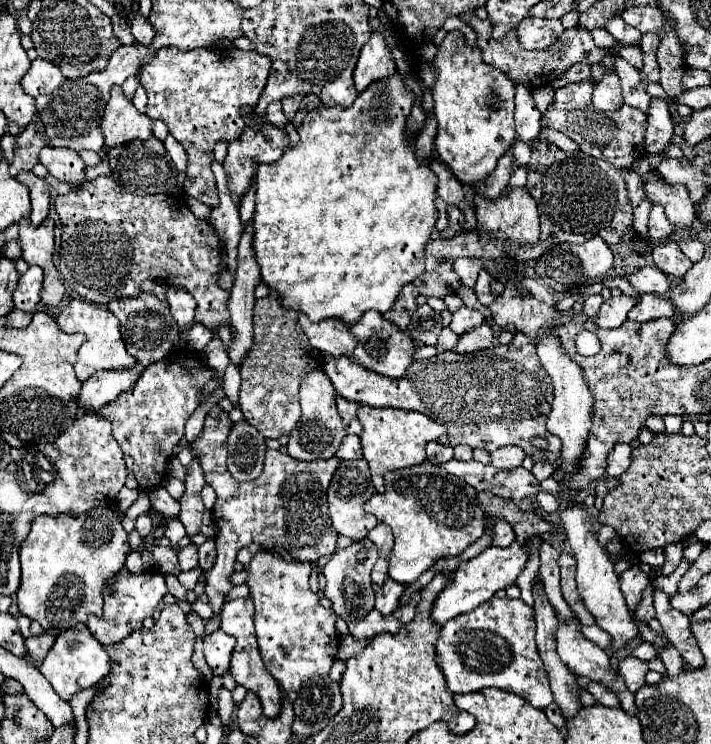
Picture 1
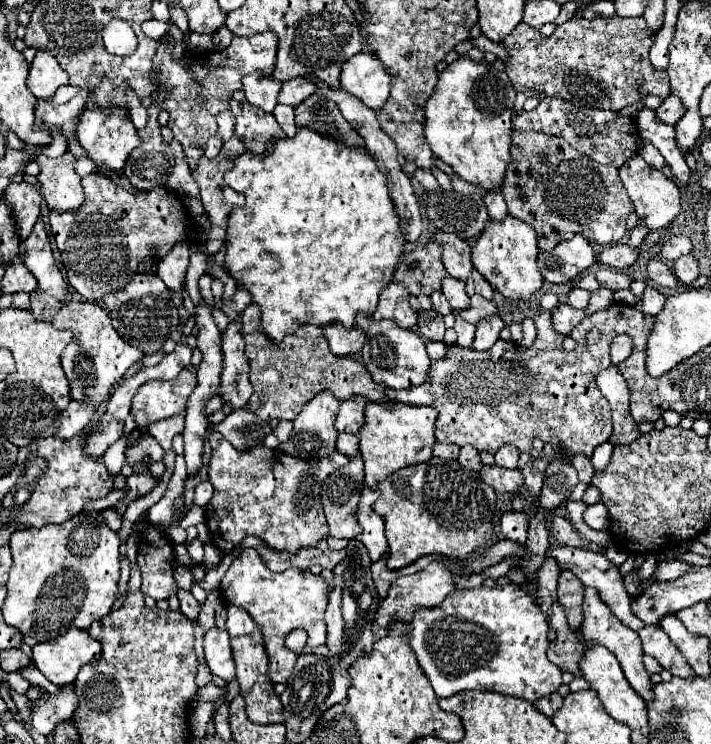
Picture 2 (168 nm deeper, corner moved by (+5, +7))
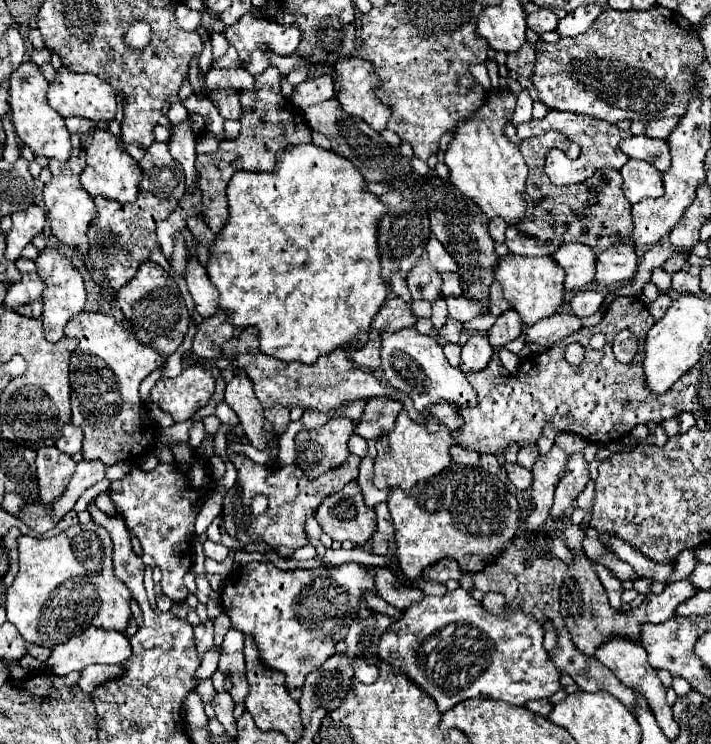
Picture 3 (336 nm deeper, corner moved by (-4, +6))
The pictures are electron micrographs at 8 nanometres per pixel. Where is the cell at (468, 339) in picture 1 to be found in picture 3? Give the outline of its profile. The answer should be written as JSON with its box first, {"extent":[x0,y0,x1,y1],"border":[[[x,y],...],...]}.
{"extent":[489,310,521,348],"border":[[[507,310],[507,314],[497,316],[495,324],[489,330],[489,342],[493,348],[503,348],[507,342],[515,340],[521,334],[521,318],[515,310]]]}

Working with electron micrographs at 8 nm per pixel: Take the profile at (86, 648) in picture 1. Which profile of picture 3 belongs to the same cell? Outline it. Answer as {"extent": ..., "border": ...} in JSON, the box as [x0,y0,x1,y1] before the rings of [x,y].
{"extent":[47,626,131,676],"border":[[[89,626],[81,636],[73,636],[65,644],[59,644],[51,650],[51,656],[47,660],[47,666],[57,676],[67,676],[69,672],[81,672],[89,664],[121,664],[131,656],[129,640],[123,632],[115,630],[101,630]]]}

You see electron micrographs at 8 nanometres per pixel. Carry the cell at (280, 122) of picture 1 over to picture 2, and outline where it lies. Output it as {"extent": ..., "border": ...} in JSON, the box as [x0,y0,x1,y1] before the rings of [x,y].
{"extent":[242,73,282,111],"border":[[[250,73],[246,77],[242,77],[242,89],[246,93],[246,99],[264,109],[264,111],[272,111],[274,105],[278,103],[278,93],[280,93],[280,87],[282,83],[276,81],[272,75],[266,75],[266,73]]]}

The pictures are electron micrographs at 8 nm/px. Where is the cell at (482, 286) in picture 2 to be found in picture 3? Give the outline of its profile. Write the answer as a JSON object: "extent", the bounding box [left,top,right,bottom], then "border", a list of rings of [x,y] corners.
{"extent":[489,280,511,316],"border":[[[495,280],[495,282],[491,284],[491,292],[489,292],[489,312],[491,312],[493,316],[499,316],[499,314],[503,314],[503,312],[509,310],[509,308],[511,308],[511,304],[503,298],[501,286],[499,286],[499,282]]]}

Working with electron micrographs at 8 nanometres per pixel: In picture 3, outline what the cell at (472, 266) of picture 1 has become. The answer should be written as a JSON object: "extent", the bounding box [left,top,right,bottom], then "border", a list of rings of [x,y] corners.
{"extent":[427,238,459,272],"border":[[[429,238],[427,242],[427,256],[431,260],[431,264],[435,266],[437,272],[459,272],[457,262],[451,258],[451,254],[443,248],[443,244],[437,238]]]}

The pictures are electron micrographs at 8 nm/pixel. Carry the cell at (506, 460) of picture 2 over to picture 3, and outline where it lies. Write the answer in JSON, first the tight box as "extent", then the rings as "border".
{"extent":[517,444,539,470],"border":[[[533,444],[533,446],[527,446],[527,448],[519,450],[519,454],[517,454],[517,464],[523,466],[523,468],[527,468],[527,470],[531,470],[531,466],[533,466],[535,460],[537,460],[537,456],[539,456],[537,446],[535,446],[535,444]]]}

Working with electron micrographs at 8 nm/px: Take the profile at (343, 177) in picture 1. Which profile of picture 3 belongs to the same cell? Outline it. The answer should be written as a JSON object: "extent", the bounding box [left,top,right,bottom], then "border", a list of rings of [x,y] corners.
{"extent":[207,144,389,364],"border":[[[297,144],[297,146],[285,146],[277,154],[277,164],[271,172],[247,172],[239,170],[233,174],[227,186],[227,198],[229,198],[229,222],[225,224],[223,232],[219,238],[215,238],[215,246],[211,252],[211,260],[207,266],[207,274],[211,276],[211,282],[219,290],[219,308],[229,314],[231,322],[235,326],[255,326],[259,330],[259,350],[267,356],[273,356],[283,362],[303,362],[303,364],[313,364],[319,356],[333,352],[339,346],[345,346],[353,338],[359,342],[367,342],[367,334],[371,330],[371,322],[379,308],[387,300],[387,290],[389,286],[381,278],[381,258],[379,258],[379,222],[383,214],[387,214],[389,206],[379,200],[373,192],[367,188],[367,180],[347,162],[347,158],[339,158],[333,150],[325,150],[315,144]]]}

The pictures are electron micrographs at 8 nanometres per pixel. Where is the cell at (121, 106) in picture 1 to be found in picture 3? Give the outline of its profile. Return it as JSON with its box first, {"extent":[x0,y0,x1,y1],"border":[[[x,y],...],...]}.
{"extent":[81,130,141,202],"border":[[[95,130],[93,140],[87,148],[87,166],[81,172],[81,184],[91,196],[103,196],[117,202],[135,202],[141,182],[141,168],[139,164],[119,146],[119,136],[111,134],[109,130]]]}

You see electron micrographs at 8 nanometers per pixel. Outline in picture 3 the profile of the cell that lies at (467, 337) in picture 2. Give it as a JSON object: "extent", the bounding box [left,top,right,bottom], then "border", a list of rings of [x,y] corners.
{"extent":[459,334,493,372],"border":[[[471,334],[469,340],[461,346],[461,364],[459,368],[463,372],[477,372],[487,366],[487,362],[493,356],[493,348],[487,340],[487,336]]]}

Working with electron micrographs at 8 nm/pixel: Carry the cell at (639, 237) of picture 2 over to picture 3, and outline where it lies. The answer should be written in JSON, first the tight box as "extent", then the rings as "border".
{"extent":[651,268,671,292],"border":[[[655,268],[655,270],[651,272],[651,282],[653,282],[661,292],[671,290],[671,276],[669,276],[663,268]]]}

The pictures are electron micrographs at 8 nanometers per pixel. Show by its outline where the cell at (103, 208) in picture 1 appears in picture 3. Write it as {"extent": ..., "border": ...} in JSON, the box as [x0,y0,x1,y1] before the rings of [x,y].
{"extent":[81,190,177,292],"border":[[[141,190],[137,200],[127,206],[123,206],[121,202],[111,202],[109,198],[95,198],[95,206],[97,206],[97,218],[95,222],[91,222],[87,230],[89,252],[87,252],[87,258],[81,256],[81,262],[87,264],[89,270],[101,268],[105,282],[103,282],[103,276],[95,276],[95,282],[99,286],[107,286],[109,290],[117,292],[135,276],[139,266],[149,260],[151,252],[159,248],[155,228],[161,220],[169,218],[169,214],[177,208],[177,200],[175,198],[161,200]]]}

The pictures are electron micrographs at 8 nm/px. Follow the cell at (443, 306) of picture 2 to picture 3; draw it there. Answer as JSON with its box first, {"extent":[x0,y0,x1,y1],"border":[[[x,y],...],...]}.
{"extent":[431,298,447,328],"border":[[[439,298],[439,300],[435,300],[433,302],[433,316],[431,316],[431,320],[433,320],[433,326],[435,328],[441,328],[445,322],[447,322],[447,300],[445,298]]]}

